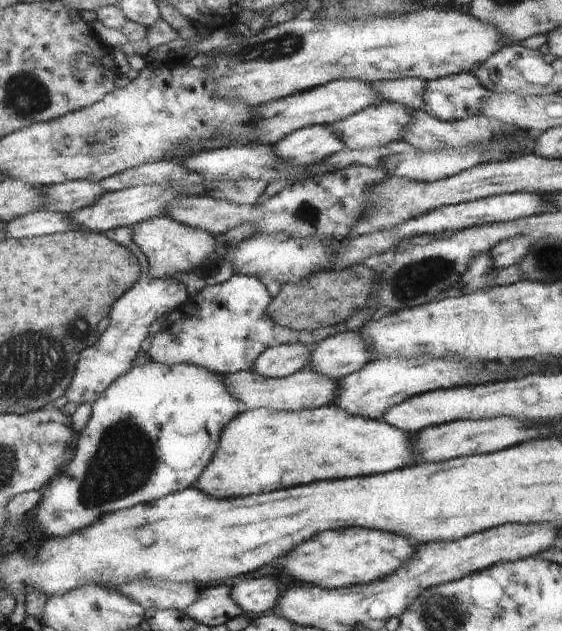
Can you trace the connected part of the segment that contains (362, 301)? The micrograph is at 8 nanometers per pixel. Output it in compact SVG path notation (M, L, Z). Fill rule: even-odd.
M370 263L316 272L304 280L282 284L280 293L268 307L268 315L277 324L299 331L312 331L319 327L336 325L350 319L356 309L368 303L372 281L374 270Z

